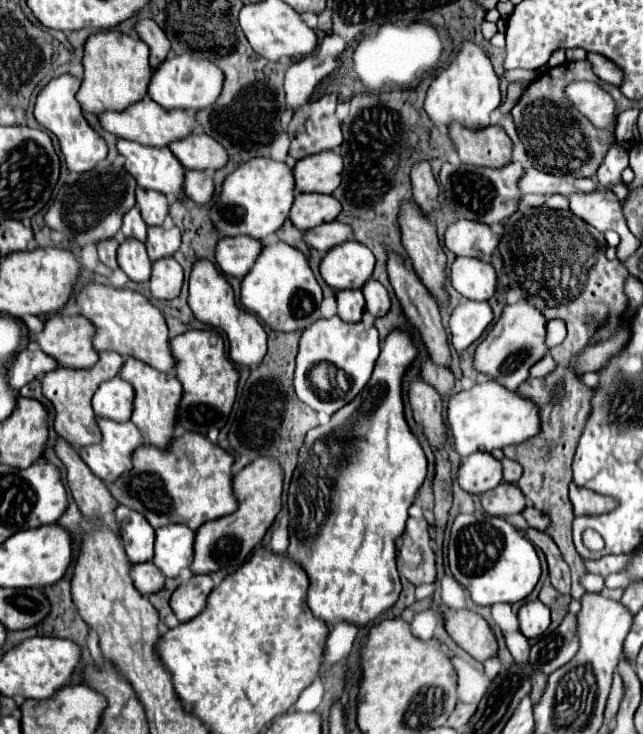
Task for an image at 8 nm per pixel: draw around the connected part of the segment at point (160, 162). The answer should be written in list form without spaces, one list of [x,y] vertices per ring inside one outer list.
[[[117,141],[117,151],[125,157],[127,171],[135,177],[137,185],[143,189],[153,189],[159,193],[181,193],[183,165],[169,151],[169,147],[147,147],[135,141]]]

